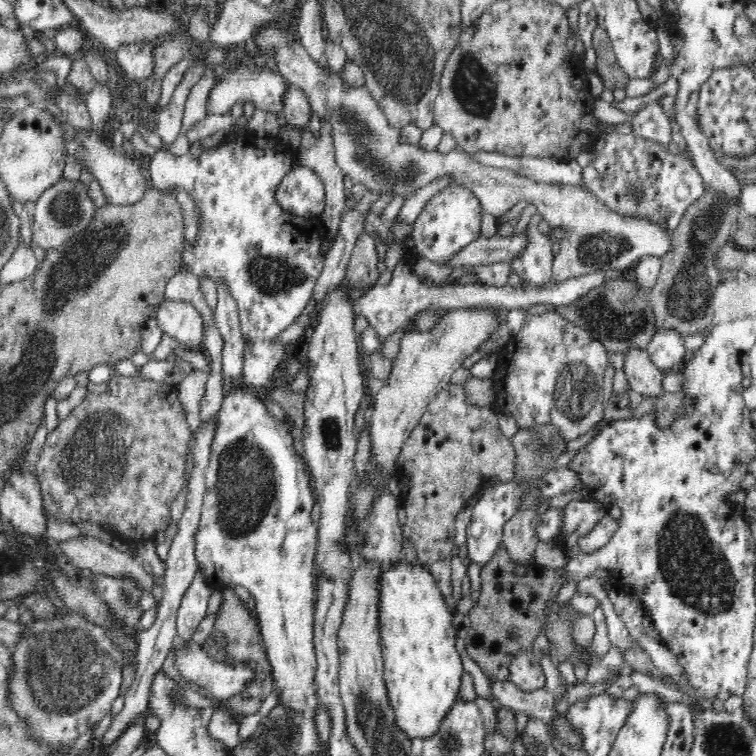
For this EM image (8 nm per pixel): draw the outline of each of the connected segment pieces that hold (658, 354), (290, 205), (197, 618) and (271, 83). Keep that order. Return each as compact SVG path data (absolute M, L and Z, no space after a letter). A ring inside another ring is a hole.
M674 329L656 332L645 349L652 363L659 369L672 368L674 364L684 362L686 354L683 336Z
M297 162L276 189L276 202L299 217L317 214L325 209L325 187L312 169Z
M198 572L186 594L182 598L180 608L177 612L177 640L182 642L192 641L194 630L198 628L201 621L206 616L208 602L212 594L212 589L207 586L202 576Z
M248 57L232 63L227 70L223 71L221 81L214 83L208 94L207 113L209 115L226 115L238 101L252 103L256 109L262 109L274 116L285 110L288 83L279 71L274 72L266 65L263 68L256 67L254 61Z

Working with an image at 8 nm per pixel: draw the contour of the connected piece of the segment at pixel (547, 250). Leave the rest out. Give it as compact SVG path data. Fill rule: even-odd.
M528 224L527 231L526 235L530 240L524 252L510 262L510 265L521 279L533 285L544 285L553 278L551 267L553 244L548 237L538 231L536 226Z

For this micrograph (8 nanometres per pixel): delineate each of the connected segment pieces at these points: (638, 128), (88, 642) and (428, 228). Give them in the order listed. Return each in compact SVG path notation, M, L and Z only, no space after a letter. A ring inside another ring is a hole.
M657 103L648 104L646 108L637 112L630 124L634 135L656 140L663 147L674 142L672 125Z
M62 607L61 613L52 620L36 619L21 634L20 642L12 650L16 660L14 670L18 674L18 686L14 686L14 694L18 696L14 696L12 705L19 714L31 716L37 734L49 742L72 745L76 738L91 730L103 715L108 714L111 703L118 698L118 691L122 690L123 654L115 649L107 630L86 621L80 612L68 612Z
M453 182L439 190L421 210L419 217L413 222L410 241L414 241L414 255L407 256L405 261L413 261L420 257L442 266L450 258L456 257L469 243L481 237L480 222L483 208L478 197L466 186Z

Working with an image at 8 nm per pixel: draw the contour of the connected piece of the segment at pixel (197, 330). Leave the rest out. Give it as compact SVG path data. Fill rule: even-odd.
M163 299L155 308L154 317L163 332L184 342L189 350L203 350L202 315L193 304Z

